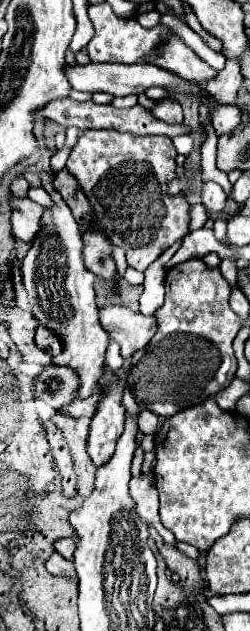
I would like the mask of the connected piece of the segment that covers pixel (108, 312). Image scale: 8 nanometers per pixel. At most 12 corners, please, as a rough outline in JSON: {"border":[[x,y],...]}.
{"border":[[107,306],[99,318],[129,360],[157,332],[155,316]]}

